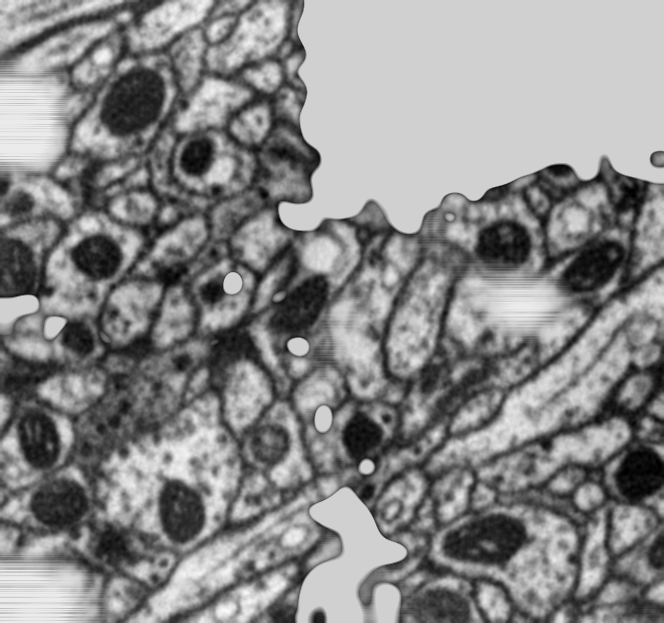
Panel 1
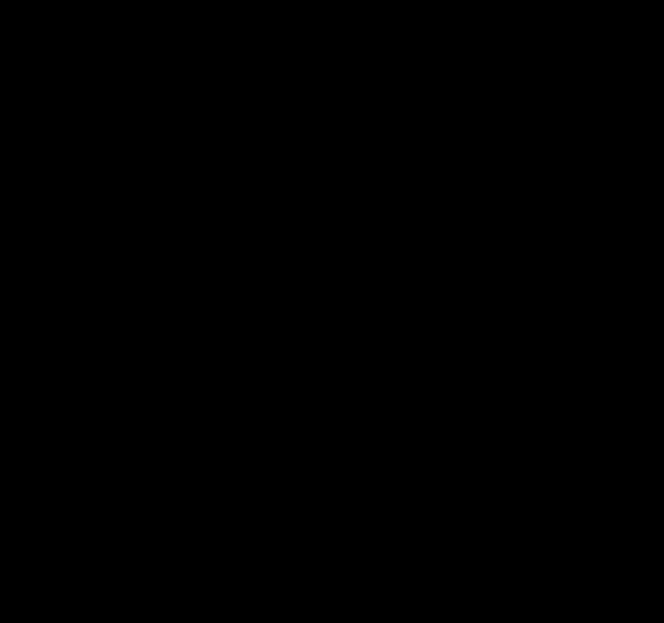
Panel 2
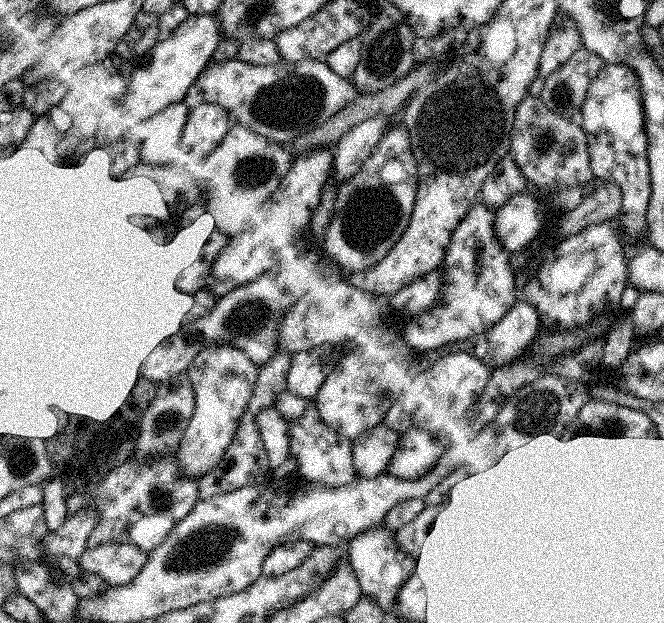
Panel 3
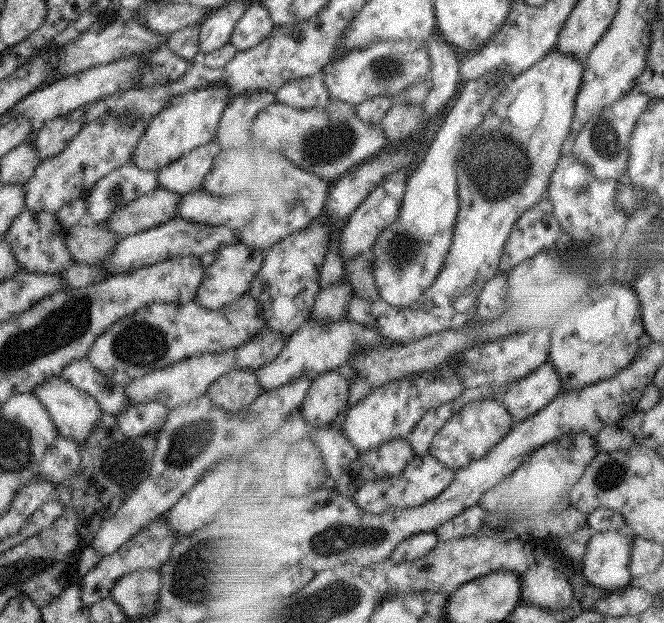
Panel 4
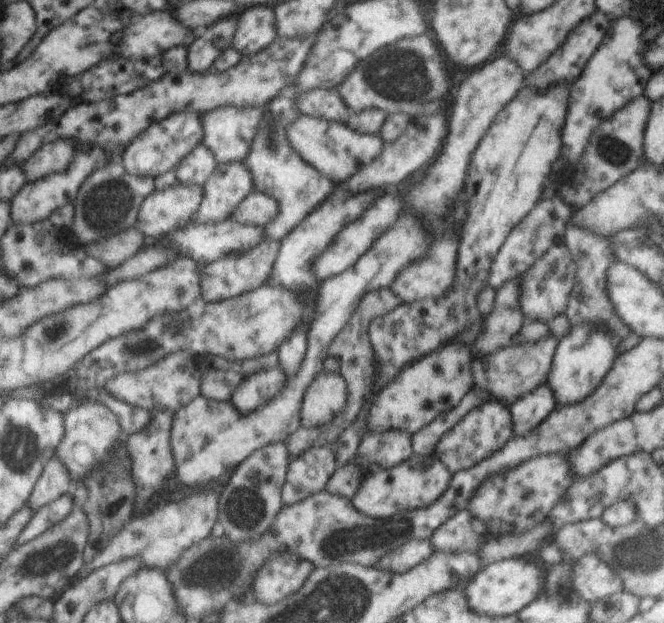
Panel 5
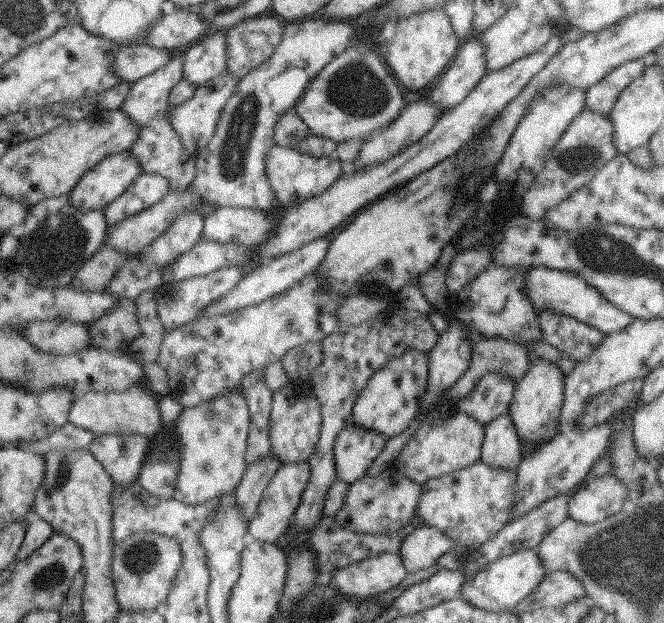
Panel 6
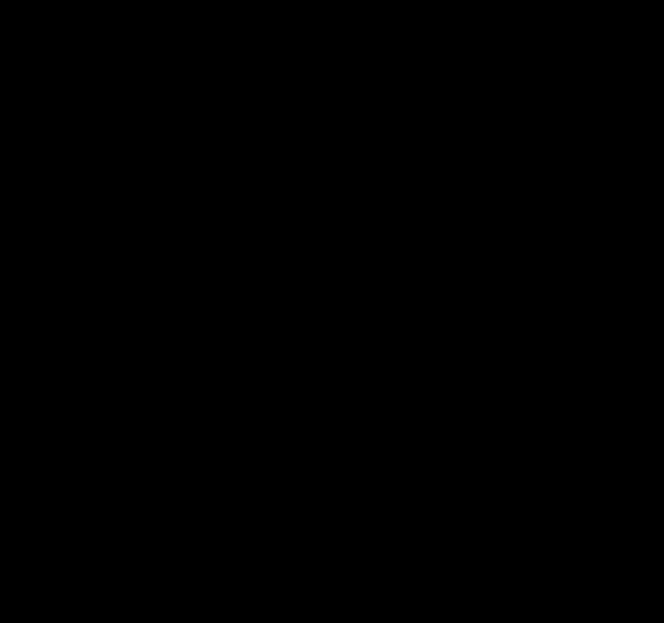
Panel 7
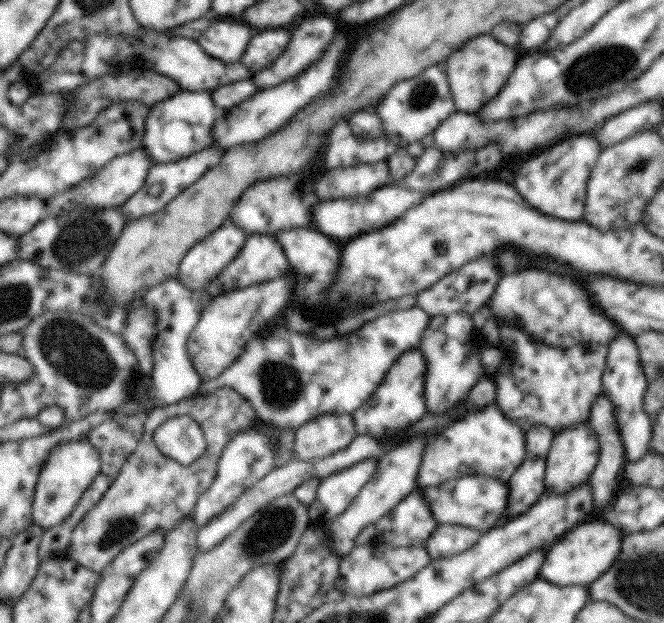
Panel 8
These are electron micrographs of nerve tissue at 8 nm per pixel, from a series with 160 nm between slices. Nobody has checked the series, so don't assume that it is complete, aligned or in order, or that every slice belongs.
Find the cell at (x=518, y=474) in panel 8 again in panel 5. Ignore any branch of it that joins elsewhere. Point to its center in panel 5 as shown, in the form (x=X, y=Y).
(x=527, y=414)

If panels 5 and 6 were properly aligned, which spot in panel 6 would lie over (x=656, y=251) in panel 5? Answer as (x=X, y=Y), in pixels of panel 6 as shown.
(x=614, y=250)

